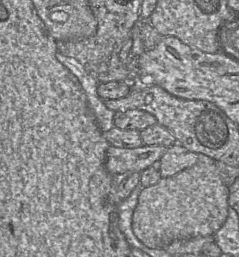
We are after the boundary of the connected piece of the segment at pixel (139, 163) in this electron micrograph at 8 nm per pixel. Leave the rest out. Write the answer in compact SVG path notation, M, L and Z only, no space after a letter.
M110 145L107 150L105 166L112 174L141 172L150 166L158 166L165 153L163 145L145 145L136 148L121 148Z

